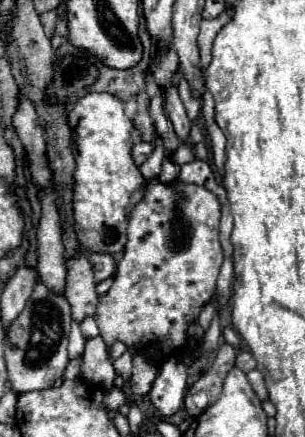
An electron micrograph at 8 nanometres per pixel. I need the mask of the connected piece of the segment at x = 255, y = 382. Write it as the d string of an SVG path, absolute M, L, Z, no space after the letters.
M251 371L251 373L247 373L247 379L249 379L249 383L251 383L251 387L255 389L255 393L259 395L259 399L261 401L265 401L267 399L267 389L265 389L265 381L263 381L263 375L261 375L261 371Z

